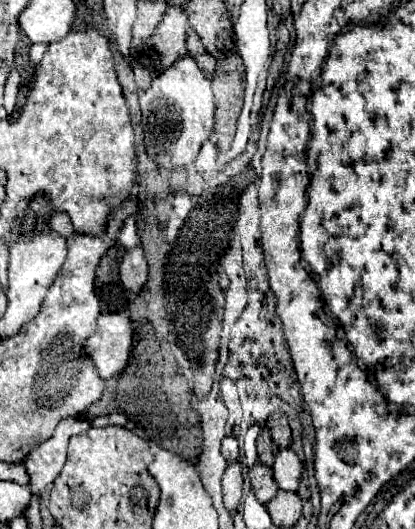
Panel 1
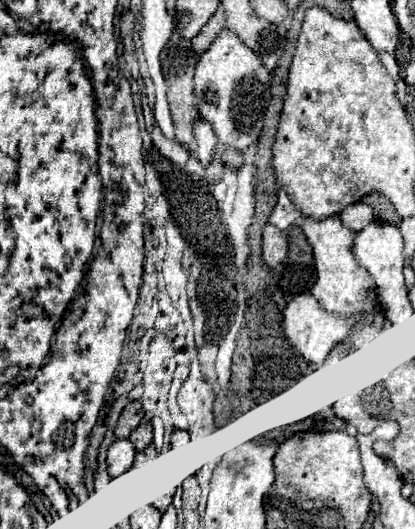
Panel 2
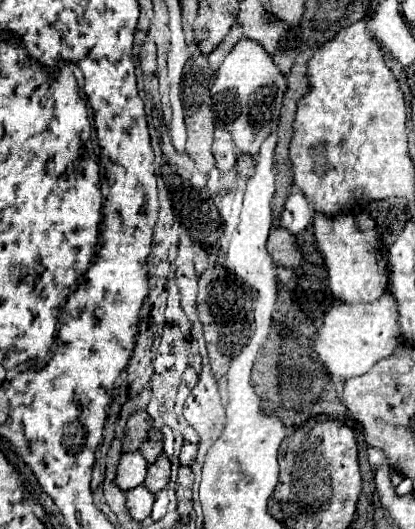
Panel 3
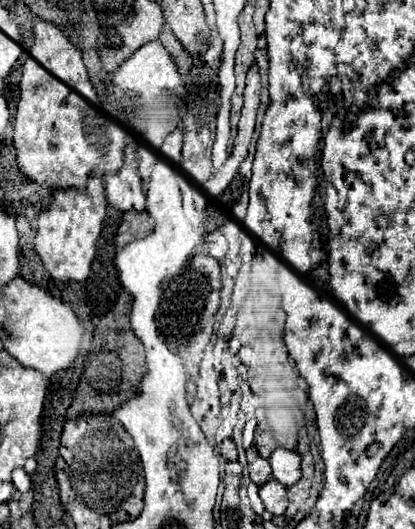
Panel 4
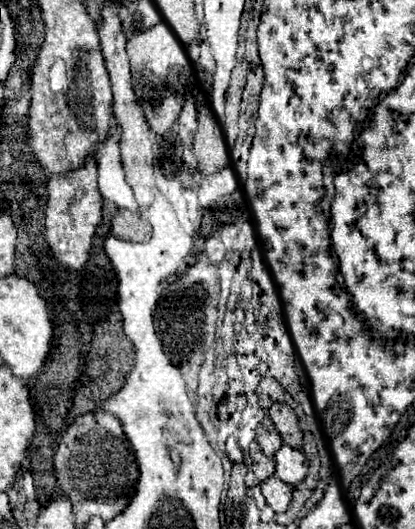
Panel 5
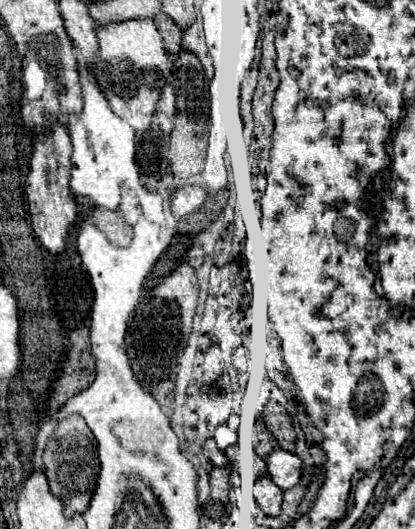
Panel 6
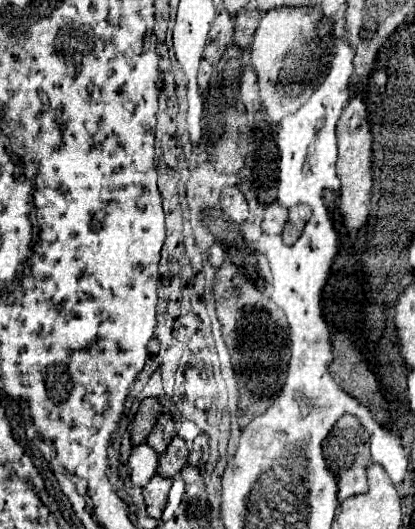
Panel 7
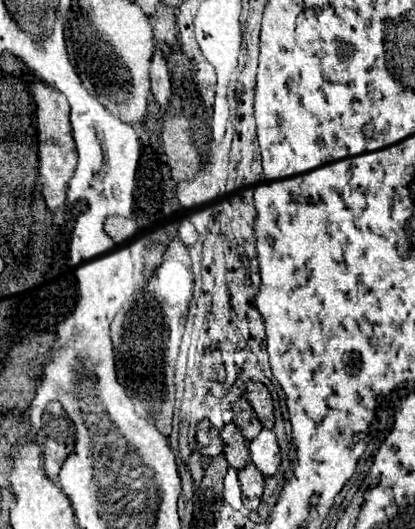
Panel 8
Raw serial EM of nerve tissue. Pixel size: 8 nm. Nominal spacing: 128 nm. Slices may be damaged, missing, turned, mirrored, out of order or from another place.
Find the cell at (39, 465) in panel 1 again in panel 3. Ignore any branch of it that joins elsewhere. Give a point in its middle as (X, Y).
(409, 514)

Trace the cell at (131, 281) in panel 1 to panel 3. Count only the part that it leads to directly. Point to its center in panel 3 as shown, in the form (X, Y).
(281, 246)

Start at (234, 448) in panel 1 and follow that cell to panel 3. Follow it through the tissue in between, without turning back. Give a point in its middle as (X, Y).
(188, 452)

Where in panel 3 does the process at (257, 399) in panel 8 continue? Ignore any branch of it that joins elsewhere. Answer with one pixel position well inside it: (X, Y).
(138, 425)

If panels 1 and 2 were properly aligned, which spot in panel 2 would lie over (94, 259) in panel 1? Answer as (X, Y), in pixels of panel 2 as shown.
(311, 247)

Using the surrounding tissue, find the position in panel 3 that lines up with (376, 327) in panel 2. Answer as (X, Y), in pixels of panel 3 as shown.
(385, 341)

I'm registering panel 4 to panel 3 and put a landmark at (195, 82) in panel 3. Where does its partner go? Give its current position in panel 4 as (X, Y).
(211, 91)

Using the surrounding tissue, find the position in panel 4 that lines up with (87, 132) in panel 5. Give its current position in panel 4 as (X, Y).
(87, 127)

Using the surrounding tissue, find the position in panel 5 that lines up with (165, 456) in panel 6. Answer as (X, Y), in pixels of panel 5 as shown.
(185, 450)

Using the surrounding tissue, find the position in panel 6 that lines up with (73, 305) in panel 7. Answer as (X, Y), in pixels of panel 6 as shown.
(349, 305)

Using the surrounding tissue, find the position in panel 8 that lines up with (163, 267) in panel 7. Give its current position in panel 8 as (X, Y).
(247, 257)

